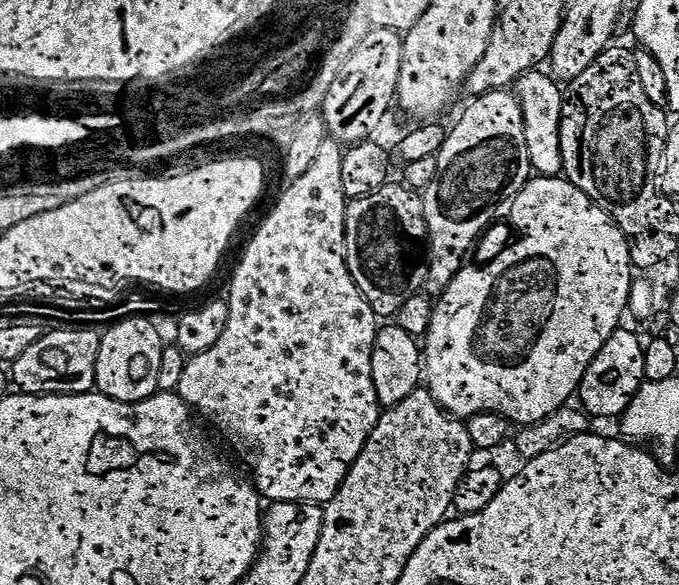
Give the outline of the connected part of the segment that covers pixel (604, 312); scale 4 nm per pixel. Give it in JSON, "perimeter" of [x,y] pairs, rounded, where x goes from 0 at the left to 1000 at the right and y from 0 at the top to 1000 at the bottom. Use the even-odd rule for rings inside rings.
{"perimeter":[[[825,301],[782,303],[764,330],[756,333],[751,349],[751,379],[766,405],[750,424],[742,424],[713,455],[683,453],[673,465],[661,489],[647,504],[639,521],[635,559],[642,568],[642,622],[649,629],[648,643],[660,656],[635,658],[636,679],[654,696],[655,704],[673,715],[691,715],[710,704],[726,704],[750,720],[761,718],[761,726],[782,725],[801,718],[819,703],[813,689],[813,663],[842,663],[853,672],[854,655],[876,609],[891,591],[894,581],[915,559],[913,545],[925,533],[928,489],[934,477],[934,456],[929,448],[928,427],[919,397],[903,376],[890,383],[897,369],[895,361],[884,356],[850,318]]]}

